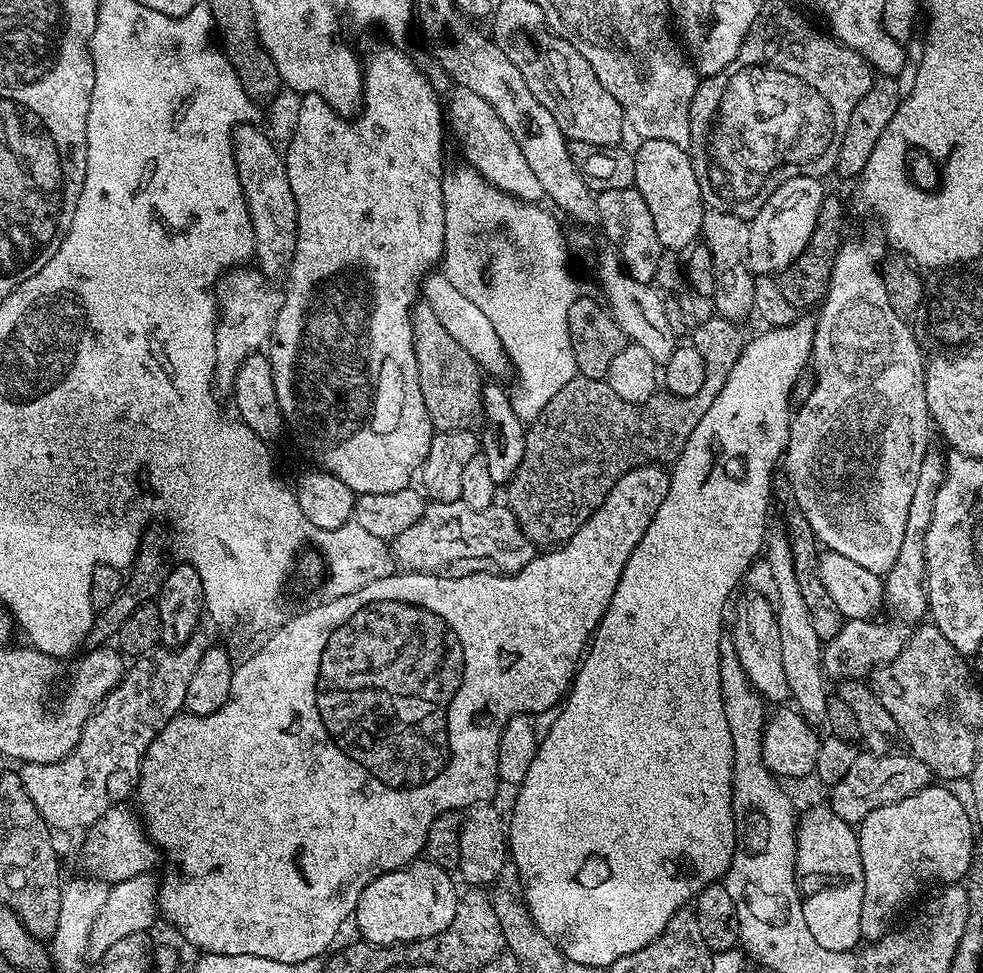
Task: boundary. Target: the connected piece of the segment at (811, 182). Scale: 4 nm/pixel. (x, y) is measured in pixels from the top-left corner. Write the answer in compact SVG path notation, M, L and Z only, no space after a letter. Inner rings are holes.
M796 175L790 182L777 183L765 198L764 205L755 209L750 220L748 266L756 276L780 273L806 250L810 236L818 226L818 210L822 210L826 195L826 189L820 183L815 176Z

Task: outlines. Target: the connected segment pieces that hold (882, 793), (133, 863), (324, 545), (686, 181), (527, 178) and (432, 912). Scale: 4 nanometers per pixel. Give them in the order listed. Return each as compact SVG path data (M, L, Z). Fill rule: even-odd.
M864 750L856 755L850 770L846 770L846 778L831 785L830 807L838 818L856 826L866 818L866 814L870 814L870 810L878 810L878 806L886 806L890 802L906 798L912 792L929 787L933 780L931 770L917 756L903 756L900 750L893 750L887 754L873 754Z
M127 803L116 804L83 833L84 845L80 848L80 856L88 867L87 875L104 881L108 886L151 873L151 868L158 864L158 849L148 837L143 819L135 807L128 807Z
M354 518L338 526L338 530L319 533L318 539L321 548L319 551L326 565L326 576L328 572L328 581L324 584L328 591L327 599L354 594L354 590L362 590L362 586L370 586L370 582L393 575L394 561L389 545L382 538L374 538L374 534L369 534L362 526L358 526Z
M654 138L653 140L640 140L638 146L640 149L635 149L634 152L634 187L638 190L638 194L642 194L642 199L646 202L646 206L650 209L650 214L654 217L654 230L658 234L658 242L661 249L672 252L683 253L685 250L697 243L702 236L702 218L706 211L706 197L702 194L702 190L698 186L698 178L694 174L694 166L692 165L692 156L685 149L674 146L674 142L666 142L662 138Z
M456 90L452 96L452 105L449 108L447 105L446 116L450 121L451 135L452 132L456 135L456 140L460 143L465 158L468 159L465 161L475 168L485 180L489 180L501 192L507 192L508 195L516 197L517 200L536 202L544 196L542 186L538 186L538 178L534 176L534 170L530 170L518 142L514 142L510 130L506 130L506 126L502 122L502 118L498 118L498 114L493 108L478 94L467 90Z
M417 858L404 868L399 868L393 872L382 874L374 878L362 890L362 894L356 903L354 913L354 925L360 931L359 935L370 944L379 944L381 946L407 946L416 940L425 940L434 934L442 934L450 922L454 922L454 914L458 903L458 891L452 885L453 877L427 858Z

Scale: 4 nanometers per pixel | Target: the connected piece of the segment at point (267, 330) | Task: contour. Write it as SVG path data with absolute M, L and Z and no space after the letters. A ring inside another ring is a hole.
M237 266L225 272L220 278L220 283L214 289L218 305L218 319L216 322L216 333L214 334L216 353L214 354L212 383L215 391L224 398L231 397L234 378L238 374L242 362L246 362L246 358L251 352L261 351L267 345L269 338L272 337L274 322L278 318L278 310L282 310L282 302L284 301L283 291L279 287L275 288L272 285L275 283L265 276L259 268L255 266L244 267Z

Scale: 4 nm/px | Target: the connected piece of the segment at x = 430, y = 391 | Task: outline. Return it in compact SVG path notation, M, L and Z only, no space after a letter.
M421 307L412 317L414 339L416 341L416 361L418 362L418 382L422 386L422 398L432 419L436 432L473 431L481 423L482 390L485 379L479 364L450 338L450 330L442 327L442 322L426 307Z

